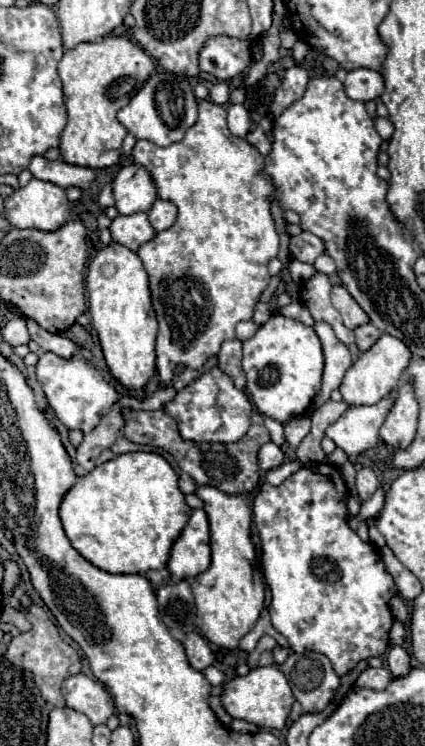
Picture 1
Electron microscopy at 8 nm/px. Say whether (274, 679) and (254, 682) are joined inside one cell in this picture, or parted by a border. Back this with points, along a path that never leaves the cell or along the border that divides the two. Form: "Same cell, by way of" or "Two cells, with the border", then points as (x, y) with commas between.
Same cell, by way of (265, 681)

